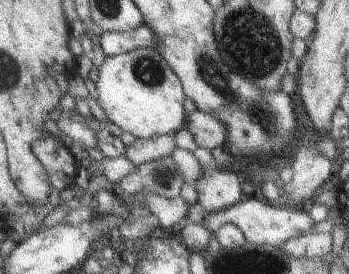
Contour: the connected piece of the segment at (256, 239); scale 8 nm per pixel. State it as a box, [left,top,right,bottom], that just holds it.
[203,196,316,247]

